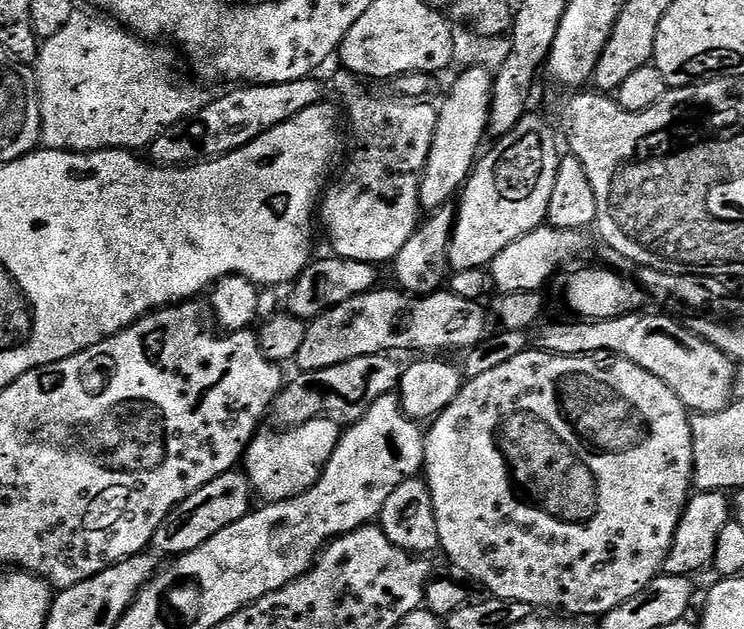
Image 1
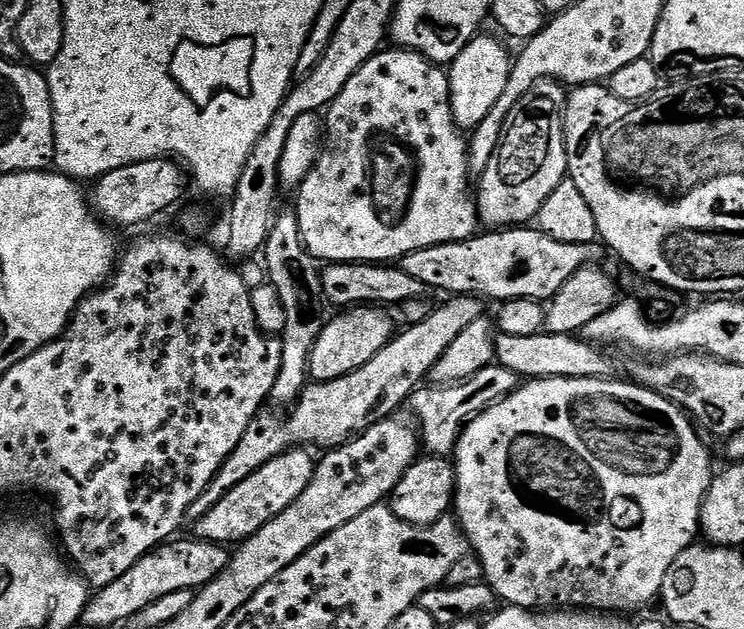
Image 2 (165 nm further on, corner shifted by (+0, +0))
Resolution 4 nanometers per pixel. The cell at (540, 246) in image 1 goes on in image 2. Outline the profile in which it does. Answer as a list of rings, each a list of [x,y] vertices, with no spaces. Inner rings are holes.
[[[452,296],[445,300],[448,301],[441,308],[439,306],[433,307],[432,313],[425,320],[405,327],[403,329],[405,332],[401,336],[400,333],[393,335],[388,345],[382,350],[378,350],[378,354],[374,354],[370,358],[370,362],[366,362],[366,366],[362,366],[337,380],[309,383],[295,404],[291,405],[292,416],[286,417],[285,420],[279,420],[274,413],[268,412],[269,410],[261,411],[260,415],[255,416],[250,422],[246,434],[242,434],[242,442],[238,442],[238,446],[234,446],[230,458],[226,458],[226,462],[222,462],[222,466],[210,482],[210,486],[206,486],[206,490],[202,490],[202,494],[190,506],[187,519],[192,522],[200,520],[202,514],[206,514],[206,510],[210,510],[216,505],[227,492],[234,490],[234,486],[238,486],[238,482],[246,482],[246,478],[250,478],[250,474],[254,474],[259,468],[266,466],[268,460],[281,456],[283,452],[295,449],[297,446],[312,446],[308,444],[317,444],[320,450],[339,448],[341,444],[347,444],[352,437],[362,435],[365,430],[377,424],[379,420],[387,420],[393,414],[399,413],[396,411],[399,410],[400,403],[403,400],[405,403],[412,393],[425,383],[434,362],[438,362],[438,358],[442,358],[442,354],[448,349],[450,342],[454,342],[454,338],[458,338],[458,334],[462,334],[462,330],[466,330],[466,326],[470,326],[470,322],[481,319],[485,315],[485,301],[479,296]]]

